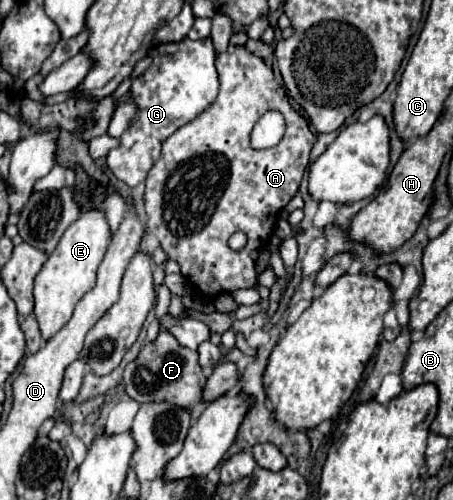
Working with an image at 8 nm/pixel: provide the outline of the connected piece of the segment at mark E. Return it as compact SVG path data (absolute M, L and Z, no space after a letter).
M102 210L82 212L80 218L62 234L56 250L48 256L34 282L34 316L40 324L40 334L44 340L50 340L70 320L76 302L88 290L92 290L92 284L96 282L96 270L104 258L108 242L110 230Z

